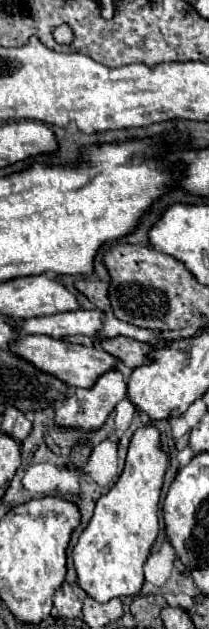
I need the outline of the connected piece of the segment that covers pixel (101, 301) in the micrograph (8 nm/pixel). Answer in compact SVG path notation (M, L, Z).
M79 279L77 283L75 283L75 287L81 291L81 293L85 293L85 297L91 301L91 303L95 303L101 311L111 311L111 305L109 305L109 297L107 297L107 293L109 293L109 283L105 283L105 281L99 281L99 279Z

